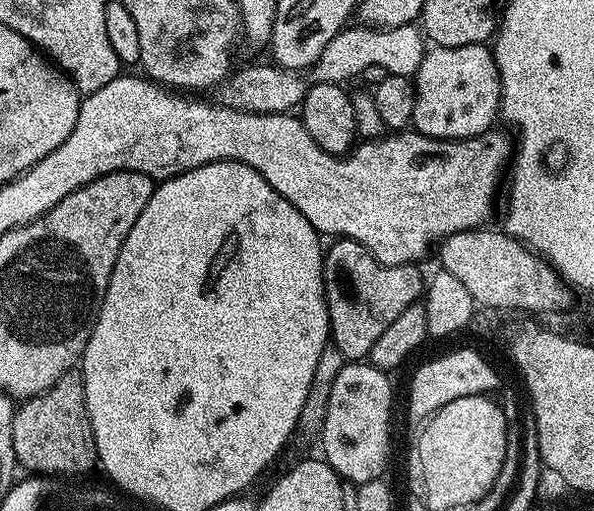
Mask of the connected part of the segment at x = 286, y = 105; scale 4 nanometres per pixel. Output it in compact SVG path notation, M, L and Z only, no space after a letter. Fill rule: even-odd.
M358 25L344 28L340 34L333 36L333 40L325 44L325 52L321 52L321 56L317 56L317 60L302 72L284 70L278 64L249 66L245 70L236 69L227 81L218 87L218 101L224 106L231 106L235 110L244 110L250 114L286 114L294 111L302 103L311 86L322 82L347 84L350 78L358 79L365 72L365 68L374 66L385 68L387 75L399 74L402 78L411 78L421 68L425 37L418 25L386 28Z

